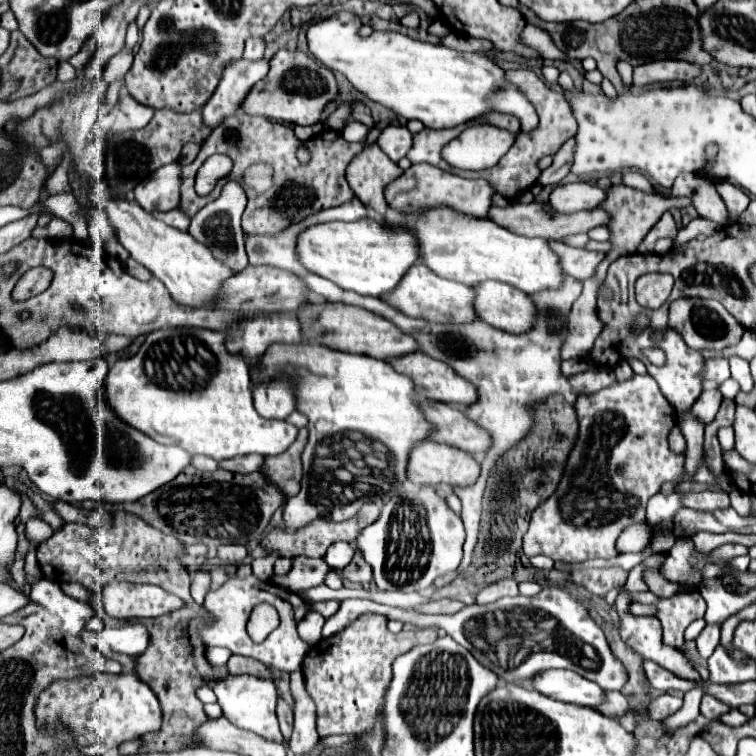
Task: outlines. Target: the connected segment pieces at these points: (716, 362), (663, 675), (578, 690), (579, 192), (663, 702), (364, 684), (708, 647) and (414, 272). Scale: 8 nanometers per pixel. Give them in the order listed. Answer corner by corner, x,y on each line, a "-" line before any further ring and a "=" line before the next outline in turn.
714,356
714,358
706,360
704,378
716,380
718,384
722,384
726,378
730,378
730,360
724,356
=
642,660
642,666
644,666
644,672
646,672
646,678
648,678
650,686
656,688
656,690
662,690
662,692
682,690
682,692
686,692
696,684
696,682
682,682
680,678
676,678
674,674
668,674
668,670
656,666
650,660
=
546,670
532,680
532,686
548,698
578,706
598,708
606,702
606,694
598,684
570,670
=
572,182
556,186
550,198
552,198
550,204
556,206
556,210
576,212
600,206
606,200
606,190
590,182
=
662,694
662,696
658,696
652,704
650,704
650,708
648,708
648,714
652,716
652,718
662,718
662,716
672,716
674,712
678,712
682,708
682,700
680,698
676,698
676,696
670,696
670,694
=
362,614
358,616
348,628
344,628
340,634
334,634
330,638
322,638
318,644
314,644
302,664
304,680
306,680
306,690
310,698
316,704
316,714
318,714
318,734
320,738
334,736
334,734
372,734
376,728
378,716
382,716
386,692
392,680
392,662
400,654
408,652
412,646
418,644
430,644
432,640
438,638
436,628
424,628
424,630
402,630
398,634
392,634
388,628
388,618
382,614
=
708,624
702,634
696,638
698,652
702,658
710,658
714,648
720,644
720,624
=
416,262
412,270
404,276
404,282
400,282
398,290
392,292
390,296
382,296
390,306
396,306
400,312
412,316
412,318
422,318
428,322
446,322
446,324
466,324
478,320
478,312
474,308
474,298
476,292
460,282
440,278
434,274
426,264

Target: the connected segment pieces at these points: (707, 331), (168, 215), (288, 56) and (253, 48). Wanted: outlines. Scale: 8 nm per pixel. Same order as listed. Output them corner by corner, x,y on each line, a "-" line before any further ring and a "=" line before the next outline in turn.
680,298
670,304
670,324
676,328
684,342
702,352
702,350
724,350
736,346
744,334
744,326
718,302
718,300
700,300
700,298
=
178,208
170,210
170,212
164,212
164,214
156,214
156,218
162,218
166,224
172,224
178,230
186,230
188,224
190,224
190,218
184,218
184,214
180,214
=
280,48
270,60
268,76
250,88
240,110
246,114
258,114
266,118
280,118
300,126
312,126
318,122
324,106
334,100
336,94
338,88
332,70
298,50
=
248,38
248,40
246,40
244,58
248,58
248,60
262,58
262,56
264,56
264,48
266,48
266,42
264,42
264,38

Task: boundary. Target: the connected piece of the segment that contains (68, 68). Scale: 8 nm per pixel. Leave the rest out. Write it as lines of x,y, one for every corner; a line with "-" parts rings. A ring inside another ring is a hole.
60,62
57,71
57,80
68,82
74,79
77,75
75,68
69,62

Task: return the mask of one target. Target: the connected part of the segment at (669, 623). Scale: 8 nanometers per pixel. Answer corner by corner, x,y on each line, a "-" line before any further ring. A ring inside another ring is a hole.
698,590
684,592
684,594
672,596
668,600
658,600
652,592
632,594
632,598
636,602
658,606
656,618
660,618
662,628
664,628
664,636
662,636
664,644
674,646
674,648
682,646
684,630
690,626
690,622
694,622
696,618
702,618
704,610
706,610
706,602

